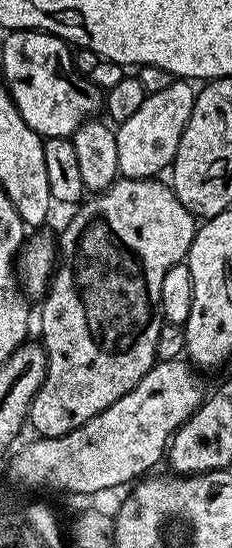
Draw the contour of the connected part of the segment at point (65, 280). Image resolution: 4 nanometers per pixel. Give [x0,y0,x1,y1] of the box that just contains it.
[29,178,197,437]

